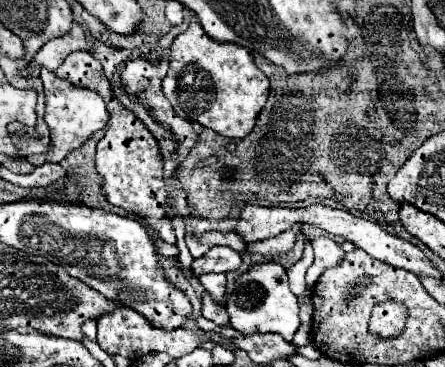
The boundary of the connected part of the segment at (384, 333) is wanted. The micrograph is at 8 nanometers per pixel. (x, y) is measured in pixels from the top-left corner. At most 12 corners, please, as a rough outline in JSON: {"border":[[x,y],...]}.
{"border":[[380,303],[370,317],[370,331],[394,337],[404,329],[400,303]]}

